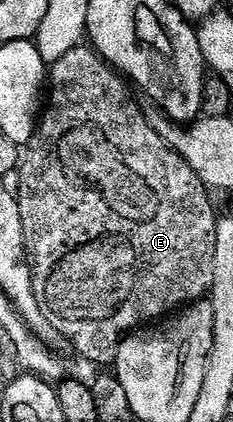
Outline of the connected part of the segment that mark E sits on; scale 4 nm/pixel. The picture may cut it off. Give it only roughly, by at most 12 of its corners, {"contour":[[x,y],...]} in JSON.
{"contour":[[94,48],[17,168],[33,294],[111,365],[213,287],[212,194]]}

